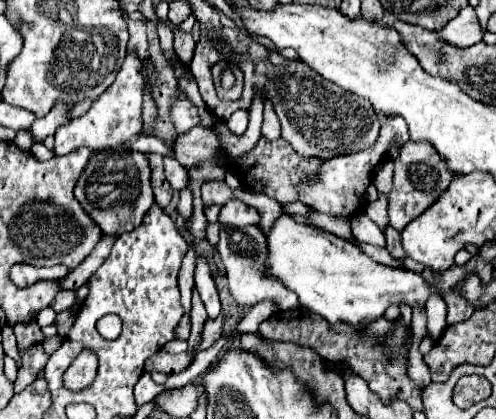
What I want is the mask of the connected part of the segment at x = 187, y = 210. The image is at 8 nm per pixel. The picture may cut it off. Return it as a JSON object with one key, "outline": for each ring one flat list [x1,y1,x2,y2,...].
{"outline":[[189,188,181,190,181,200,179,200,179,204,177,204,177,210,179,210,179,214,181,214,185,220,193,214,193,192,191,192]]}

